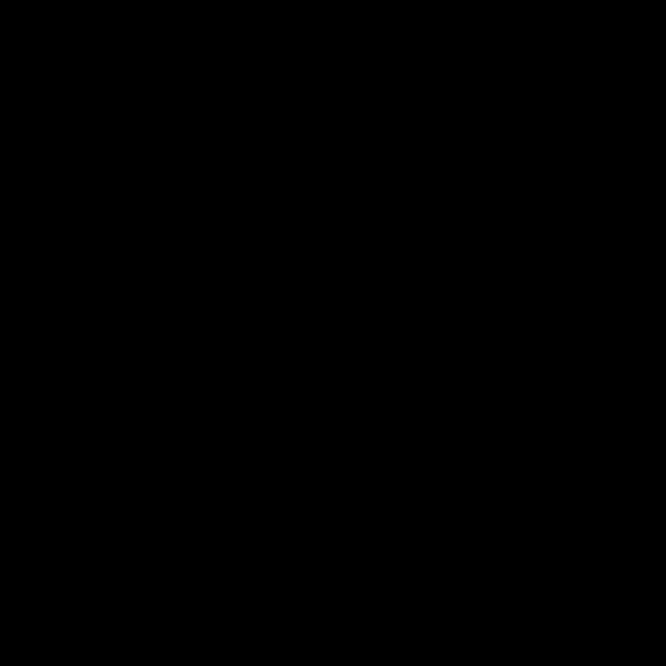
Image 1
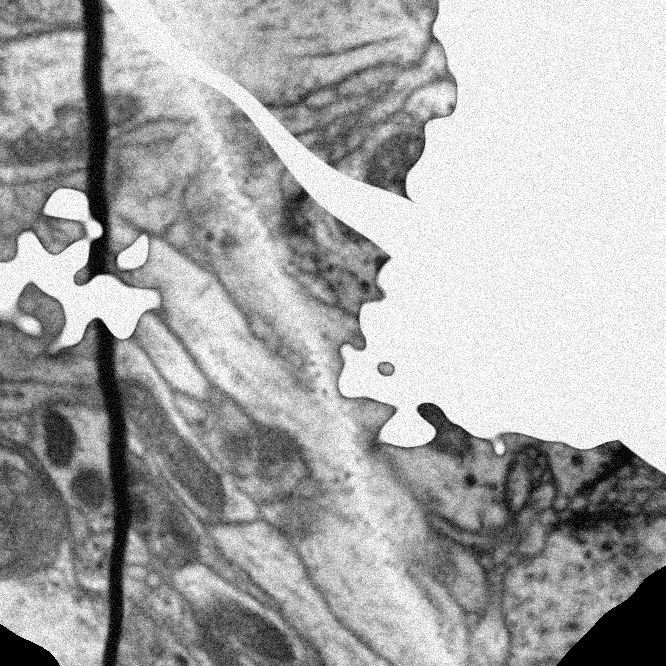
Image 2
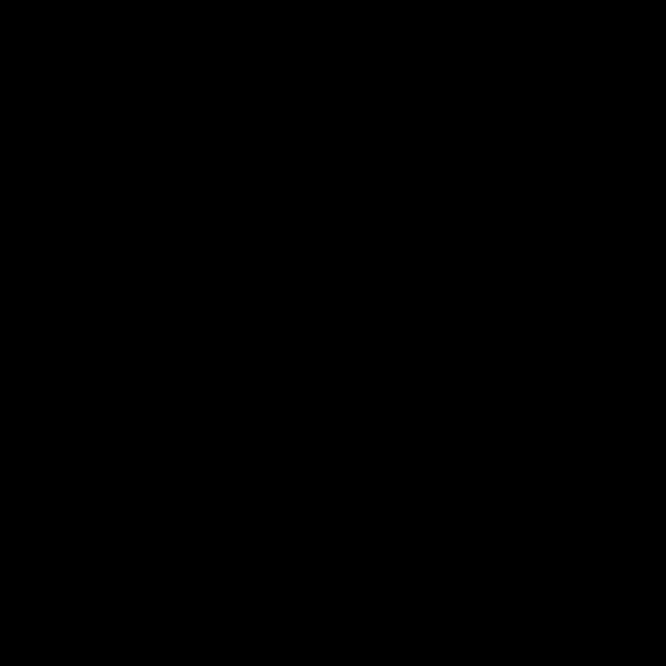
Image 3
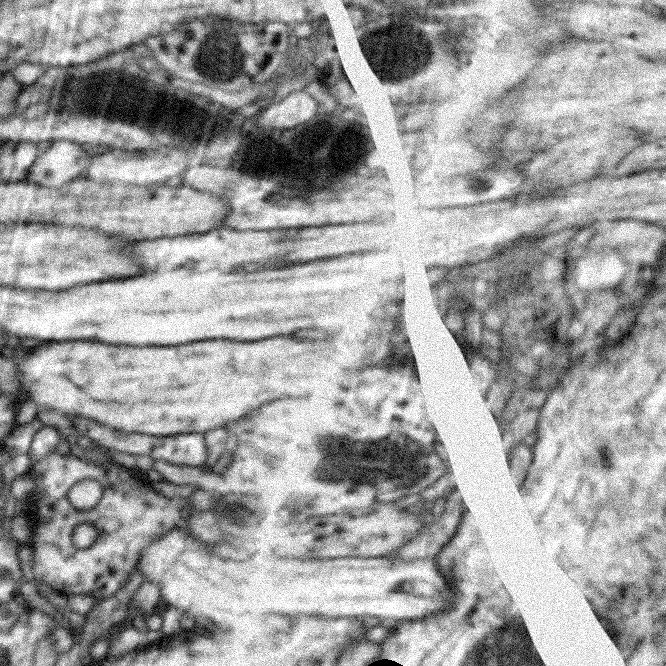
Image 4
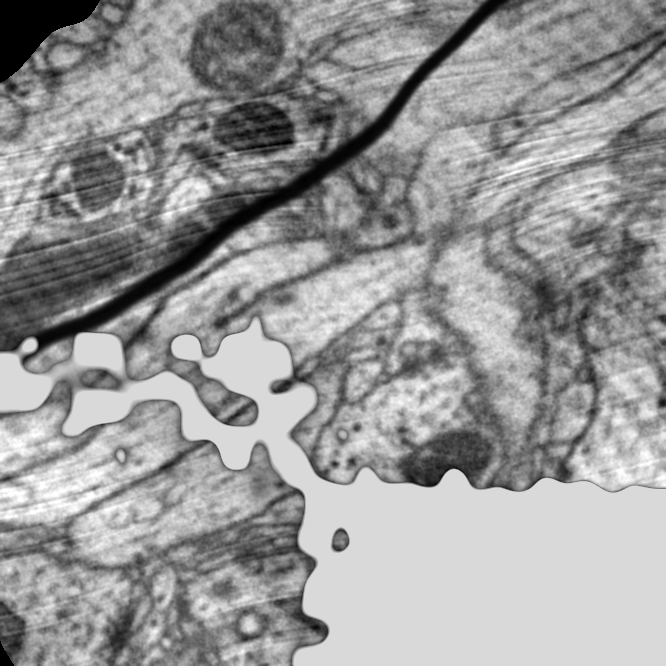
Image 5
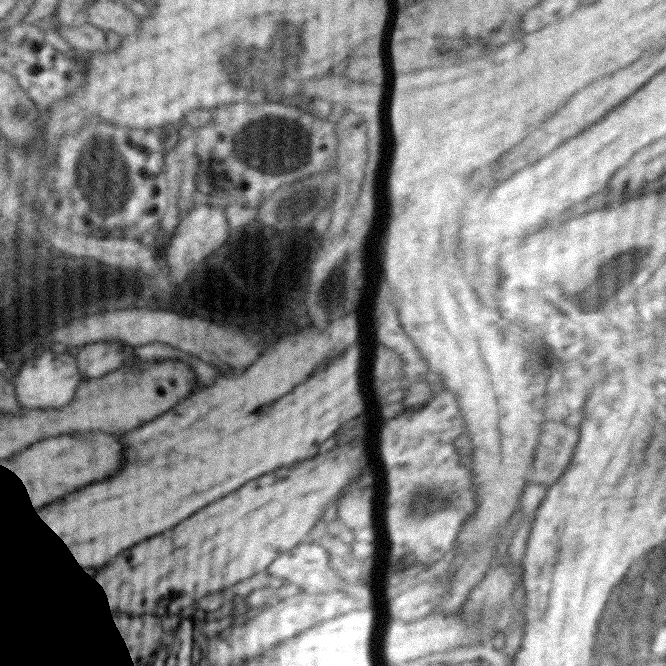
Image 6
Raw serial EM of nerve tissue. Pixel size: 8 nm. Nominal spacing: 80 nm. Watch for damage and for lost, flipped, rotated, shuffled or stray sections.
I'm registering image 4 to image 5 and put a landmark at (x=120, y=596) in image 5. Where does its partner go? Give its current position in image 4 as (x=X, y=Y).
(x=2, y=434)

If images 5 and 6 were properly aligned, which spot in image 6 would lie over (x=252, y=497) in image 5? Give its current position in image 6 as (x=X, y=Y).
(x=258, y=551)

